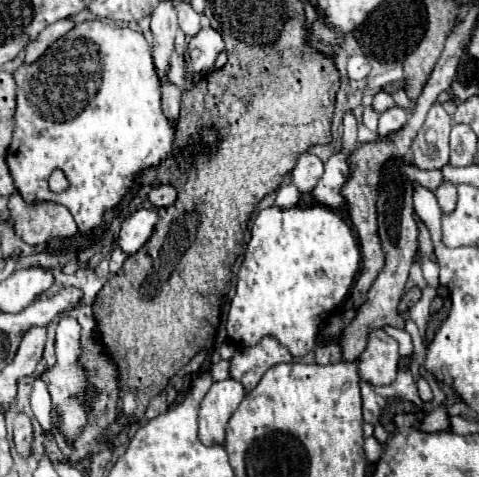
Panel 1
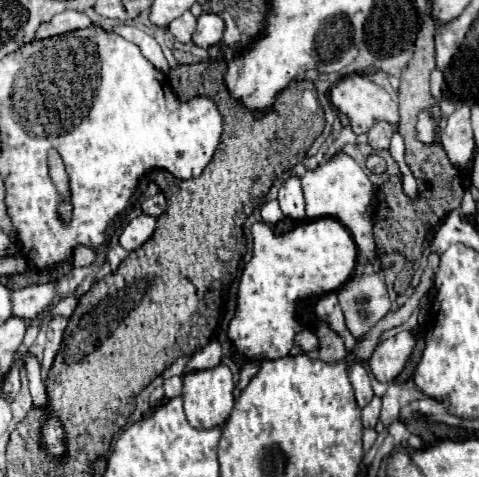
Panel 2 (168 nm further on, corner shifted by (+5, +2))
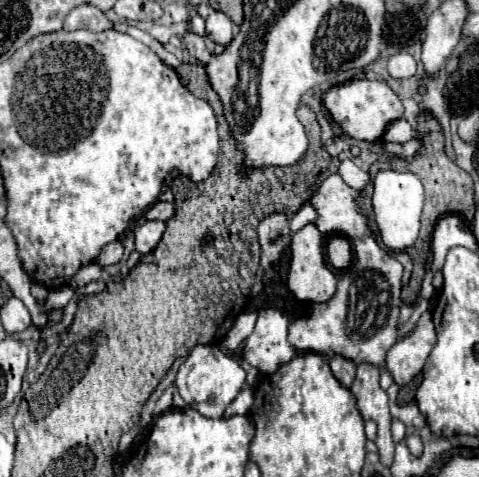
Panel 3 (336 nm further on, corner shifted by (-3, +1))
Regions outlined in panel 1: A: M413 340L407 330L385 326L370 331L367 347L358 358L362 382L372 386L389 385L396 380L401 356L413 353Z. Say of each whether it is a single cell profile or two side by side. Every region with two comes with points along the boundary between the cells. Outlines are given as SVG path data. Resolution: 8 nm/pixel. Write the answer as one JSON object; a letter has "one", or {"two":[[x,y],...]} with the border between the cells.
{"A":{"two":[[382,328],[397,342],[398,352],[401,355]]}}

